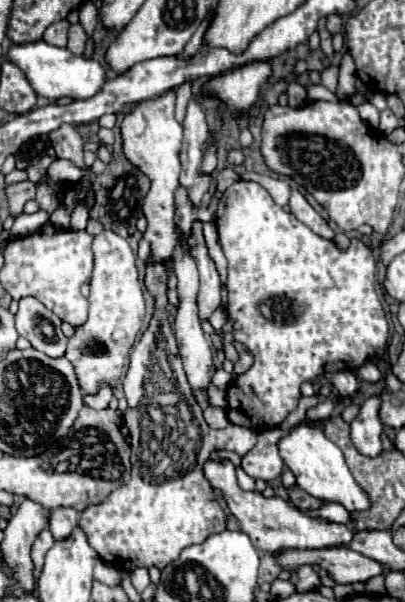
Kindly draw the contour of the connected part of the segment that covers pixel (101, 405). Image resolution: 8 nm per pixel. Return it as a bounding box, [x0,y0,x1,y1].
[84,386,112,410]

